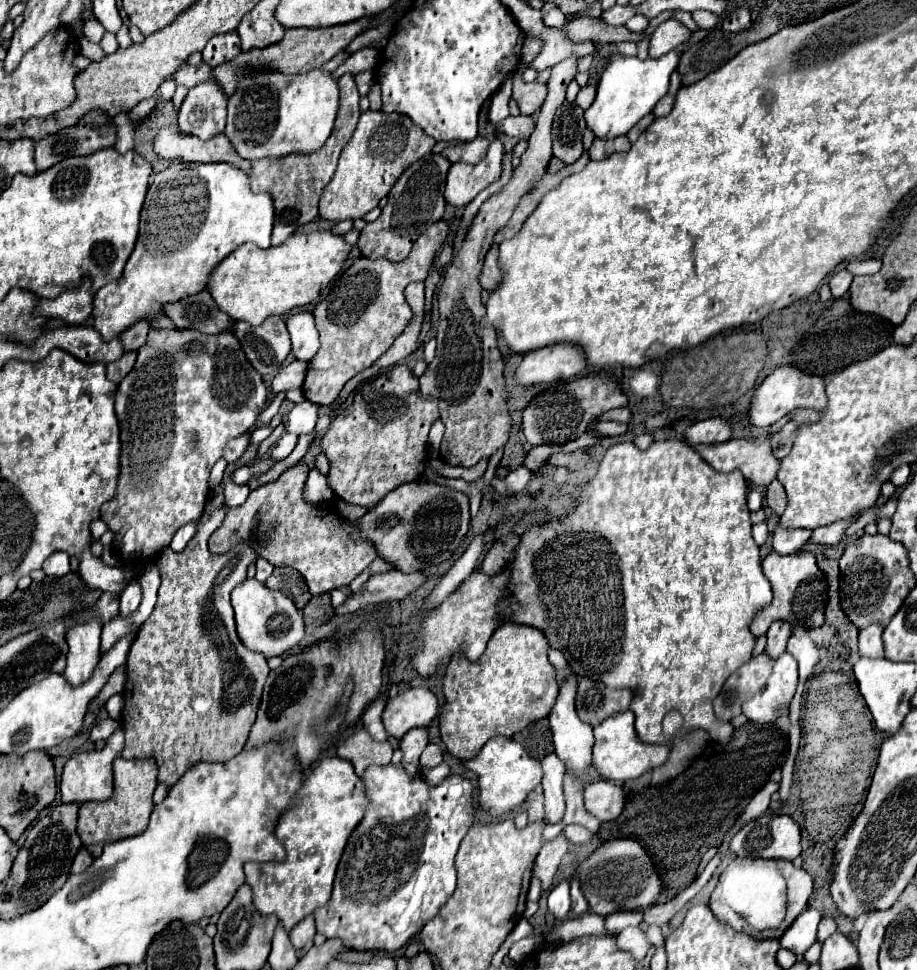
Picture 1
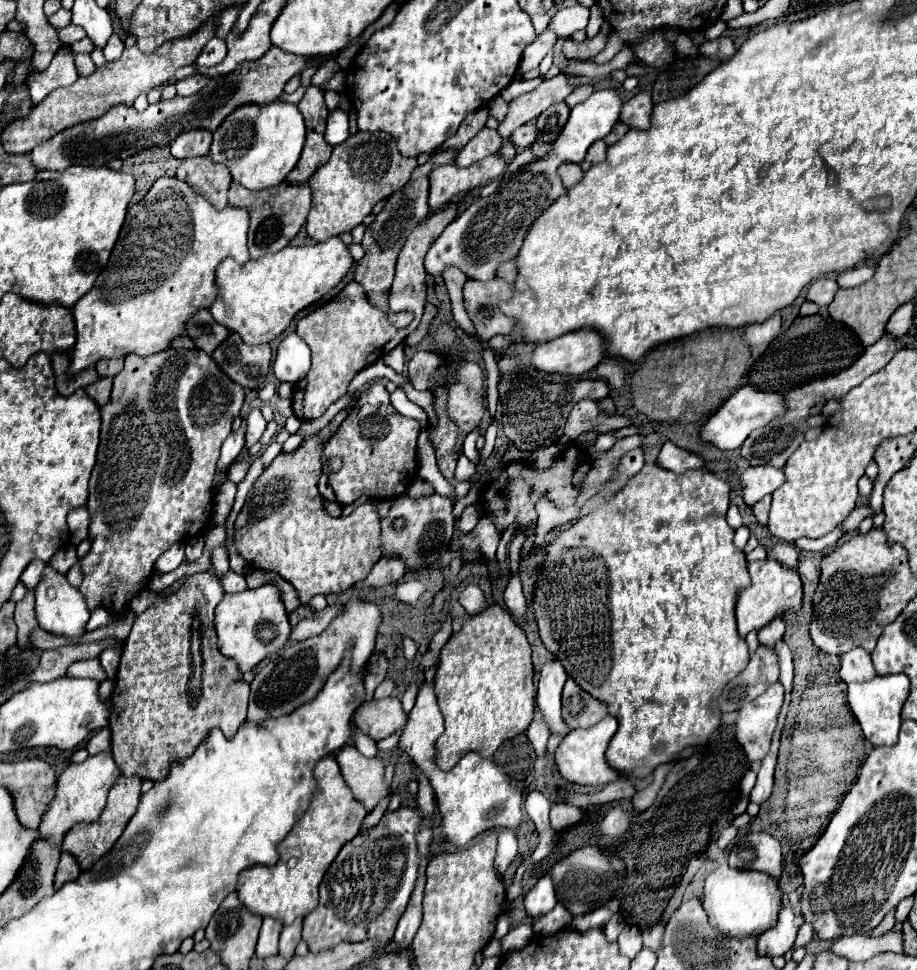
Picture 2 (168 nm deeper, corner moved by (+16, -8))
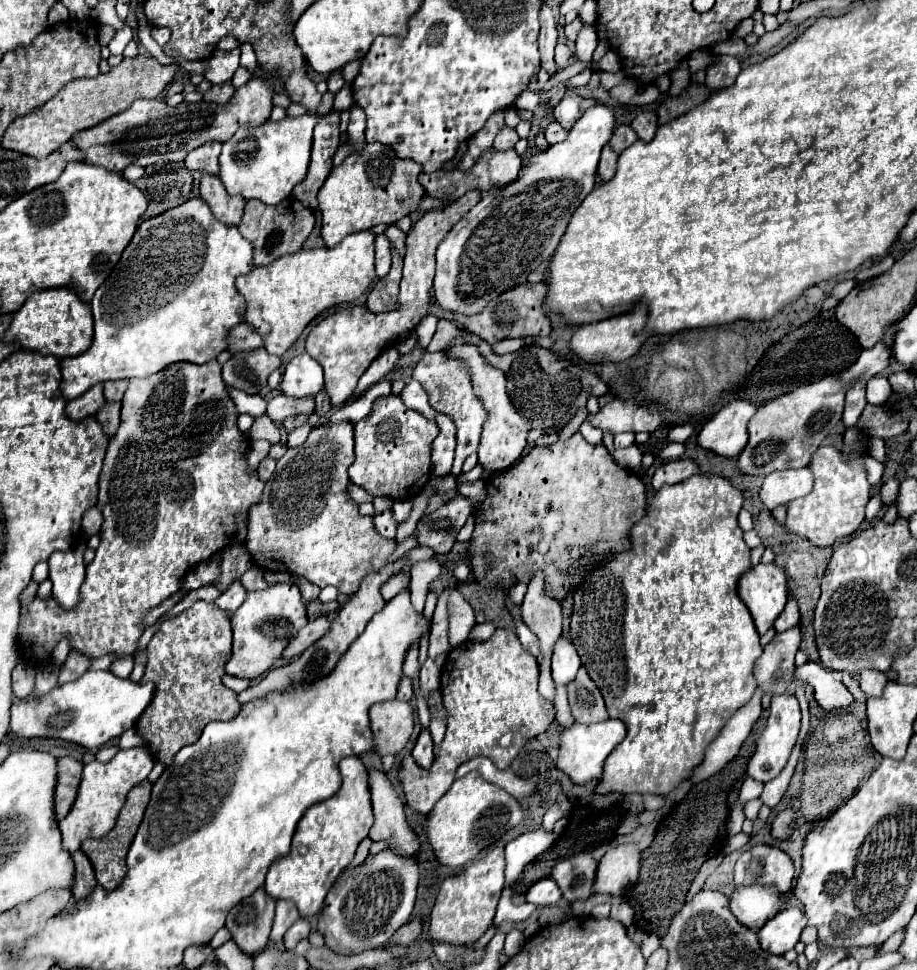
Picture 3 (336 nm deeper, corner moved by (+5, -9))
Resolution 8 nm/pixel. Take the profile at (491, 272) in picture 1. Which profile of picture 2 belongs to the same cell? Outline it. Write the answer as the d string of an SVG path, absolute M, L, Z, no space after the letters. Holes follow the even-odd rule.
M468 279L464 285L464 305L476 327L476 333L482 341L492 339L494 335L510 335L514 329L514 319L506 317L500 309L500 301L510 301L514 295L514 285L504 279L492 281L474 281Z

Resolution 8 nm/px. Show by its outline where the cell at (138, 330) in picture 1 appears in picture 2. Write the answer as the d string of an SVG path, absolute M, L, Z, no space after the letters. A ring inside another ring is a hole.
M112 359L112 361L98 361L96 371L100 377L116 377L122 371L124 359Z

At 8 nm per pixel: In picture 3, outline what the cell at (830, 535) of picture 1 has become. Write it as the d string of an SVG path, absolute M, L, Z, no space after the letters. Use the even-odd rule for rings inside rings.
M889 478L887 482L883 482L879 496L883 498L883 506L891 506L897 500L897 490L899 490L899 480L897 478Z

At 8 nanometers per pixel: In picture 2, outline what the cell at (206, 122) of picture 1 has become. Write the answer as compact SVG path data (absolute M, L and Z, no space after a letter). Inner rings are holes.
M196 129L182 133L176 141L172 141L170 151L176 159L200 157L200 155L208 155L210 143L212 143L212 133L208 133L206 129Z

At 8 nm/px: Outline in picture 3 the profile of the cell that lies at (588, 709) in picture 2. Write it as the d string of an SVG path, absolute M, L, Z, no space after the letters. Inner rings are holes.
M583 666L579 668L577 678L571 682L571 686L567 686L567 690L571 712L579 724L593 724L609 718L601 692Z

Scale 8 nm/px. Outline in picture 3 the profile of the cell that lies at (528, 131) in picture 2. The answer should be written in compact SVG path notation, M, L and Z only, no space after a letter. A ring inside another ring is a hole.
M551 122L543 132L545 132L545 138L549 144L557 144L567 138L567 130L559 122Z

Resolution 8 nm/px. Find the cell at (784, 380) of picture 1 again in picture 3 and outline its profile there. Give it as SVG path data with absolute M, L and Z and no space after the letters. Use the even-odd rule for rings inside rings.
M731 400L723 406L699 432L699 446L719 456L737 456L747 444L747 426L755 416L757 406L745 400Z

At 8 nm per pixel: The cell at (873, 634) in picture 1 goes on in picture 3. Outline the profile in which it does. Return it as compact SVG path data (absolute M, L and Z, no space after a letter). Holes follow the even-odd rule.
M861 670L859 674L859 684L865 696L881 696L881 690L887 682L887 672L879 670Z

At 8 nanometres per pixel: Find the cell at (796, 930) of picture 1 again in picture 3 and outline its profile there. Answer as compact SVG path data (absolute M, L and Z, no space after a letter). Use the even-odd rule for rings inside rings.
M785 908L781 914L771 918L759 932L761 948L769 954L785 954L799 942L801 930L805 928L805 914L799 908Z

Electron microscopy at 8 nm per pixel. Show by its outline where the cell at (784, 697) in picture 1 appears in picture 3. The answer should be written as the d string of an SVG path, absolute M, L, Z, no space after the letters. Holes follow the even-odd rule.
M789 692L773 696L767 726L757 740L757 748L755 748L753 758L747 764L747 774L751 778L761 780L761 782L769 782L771 778L775 778L783 770L783 766L787 764L787 758L791 754L791 748L795 746L795 740L797 740L797 734L799 734L799 724L801 724L801 712L799 712L797 698Z

